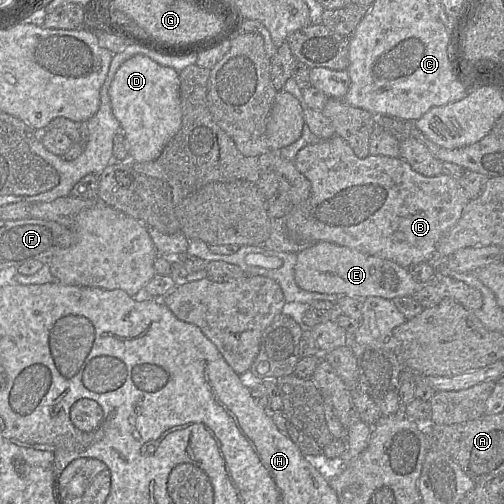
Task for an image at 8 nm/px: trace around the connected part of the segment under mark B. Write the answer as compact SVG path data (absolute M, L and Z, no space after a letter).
M334 135L330 139L321 139L319 143L309 144L300 149L294 159L294 165L311 183L311 192L307 200L301 204L291 206L282 218L288 236L295 242L301 244L315 244L318 242L329 242L340 246L355 249L364 254L390 260L408 269L417 263L432 263L435 259L436 245L441 237L449 231L460 219L465 206L470 201L465 190L460 185L458 178L448 173L434 177L426 177L417 173L401 157L391 158L382 155L369 155L364 159L358 158L349 144L340 136Z

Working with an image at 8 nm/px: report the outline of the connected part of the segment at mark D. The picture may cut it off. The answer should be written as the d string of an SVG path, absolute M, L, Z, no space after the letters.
M136 54L132 56L131 58L127 59L125 62L123 62L122 65L118 68L110 84L108 94L110 98L111 109L112 109L113 115L120 123L124 137L127 139L129 143L128 160L122 160L122 161L128 161L133 165L133 163L135 162L148 162L148 161L153 161L157 159L161 155L166 145L170 142L170 140L177 134L177 132L181 128L182 109L181 109L181 101L180 101L179 73L176 72L171 67L161 66L157 62L150 59L148 56L145 56L143 54Z

